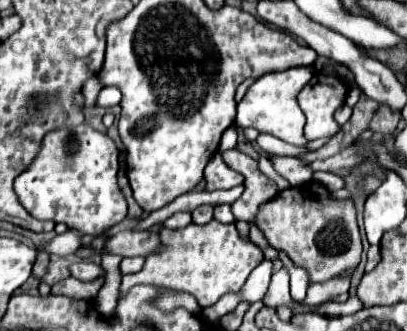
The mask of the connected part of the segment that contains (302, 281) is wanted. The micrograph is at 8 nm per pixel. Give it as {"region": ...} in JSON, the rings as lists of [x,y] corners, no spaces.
{"region":[[[278,251],[278,255],[283,263],[283,269],[289,273],[289,279],[291,279],[291,297],[293,297],[293,301],[303,301],[305,293],[307,293],[307,287],[311,285],[309,273],[303,267],[295,265],[283,251]]]}

